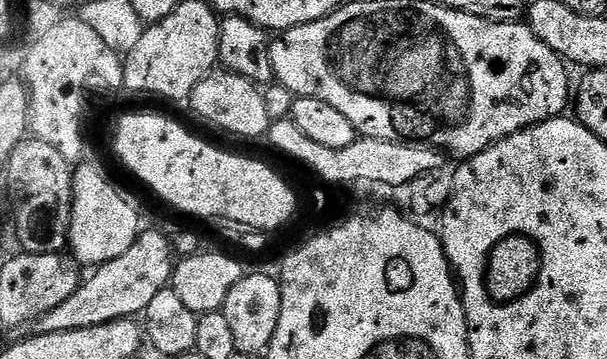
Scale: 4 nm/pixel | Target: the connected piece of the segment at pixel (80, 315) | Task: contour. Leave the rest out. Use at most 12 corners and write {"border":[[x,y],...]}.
{"border":[[141,230],[74,297],[37,319],[37,335],[143,316],[169,286],[169,236]]}

